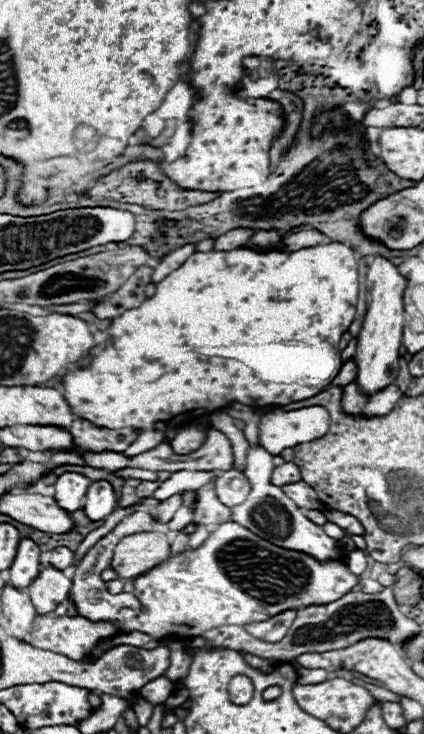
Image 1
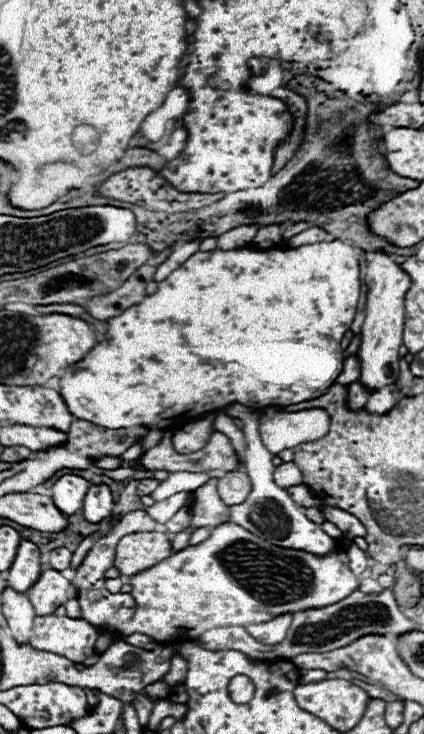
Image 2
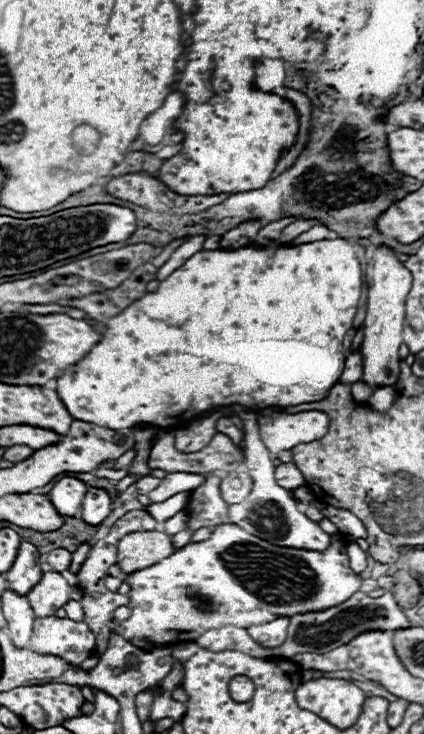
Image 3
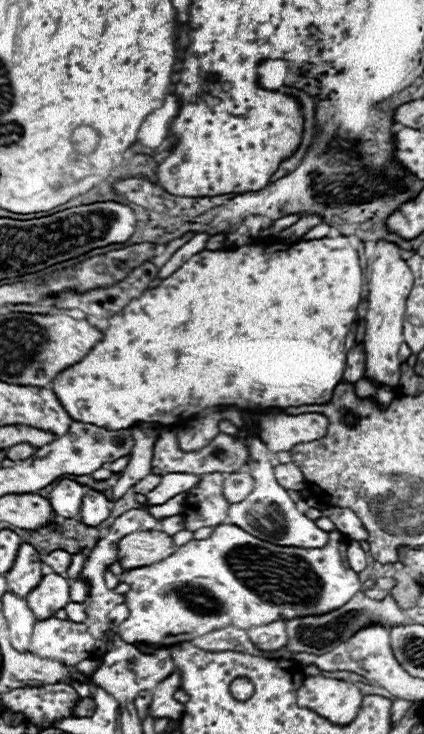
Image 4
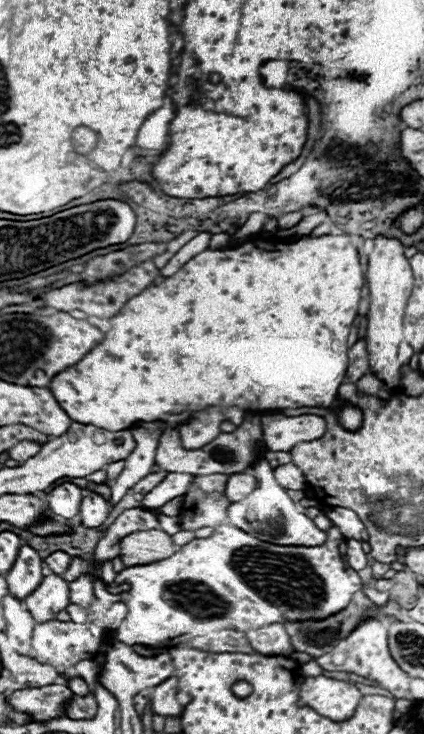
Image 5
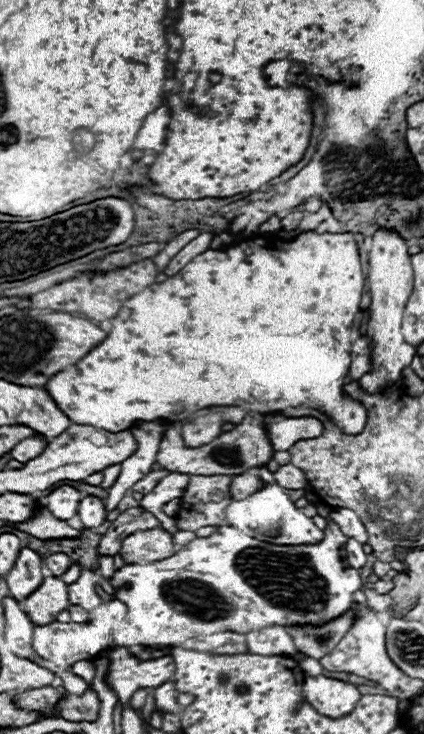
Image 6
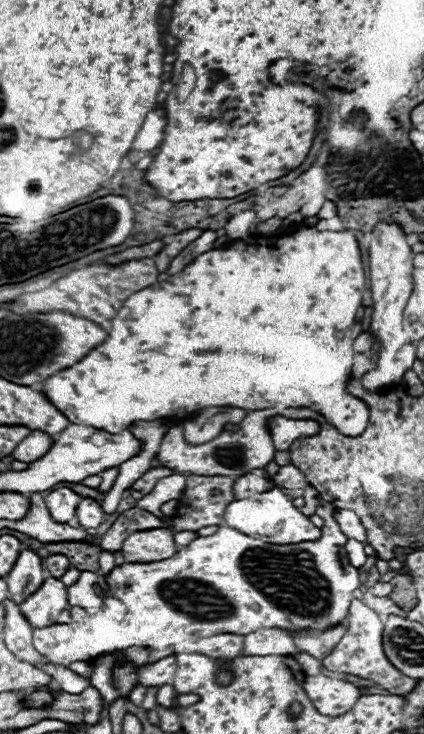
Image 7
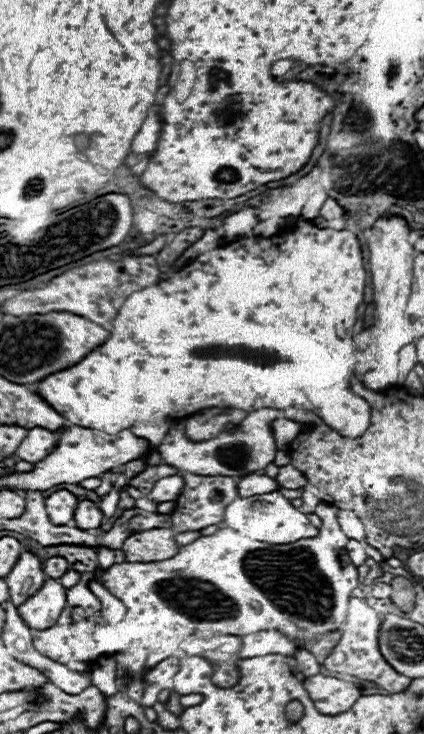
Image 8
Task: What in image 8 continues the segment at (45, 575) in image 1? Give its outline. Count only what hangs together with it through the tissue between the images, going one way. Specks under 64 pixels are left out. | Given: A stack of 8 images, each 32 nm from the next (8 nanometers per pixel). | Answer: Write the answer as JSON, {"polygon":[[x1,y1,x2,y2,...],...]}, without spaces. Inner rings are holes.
{"polygon":[[48,578,42,586,42,590,38,590,38,594,30,596,22,606,18,606,18,612,22,614,22,618,26,618,26,624,32,630,44,630,56,624,60,612,66,608,66,588,54,580]]}

